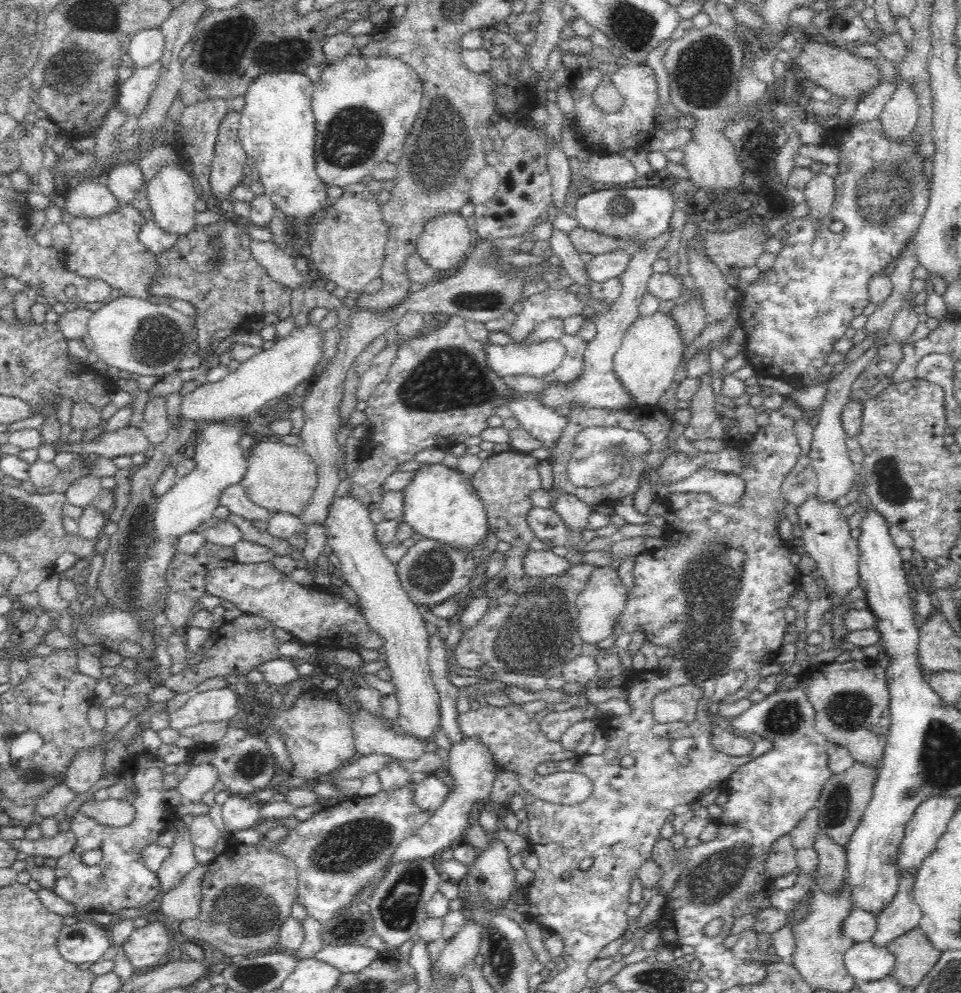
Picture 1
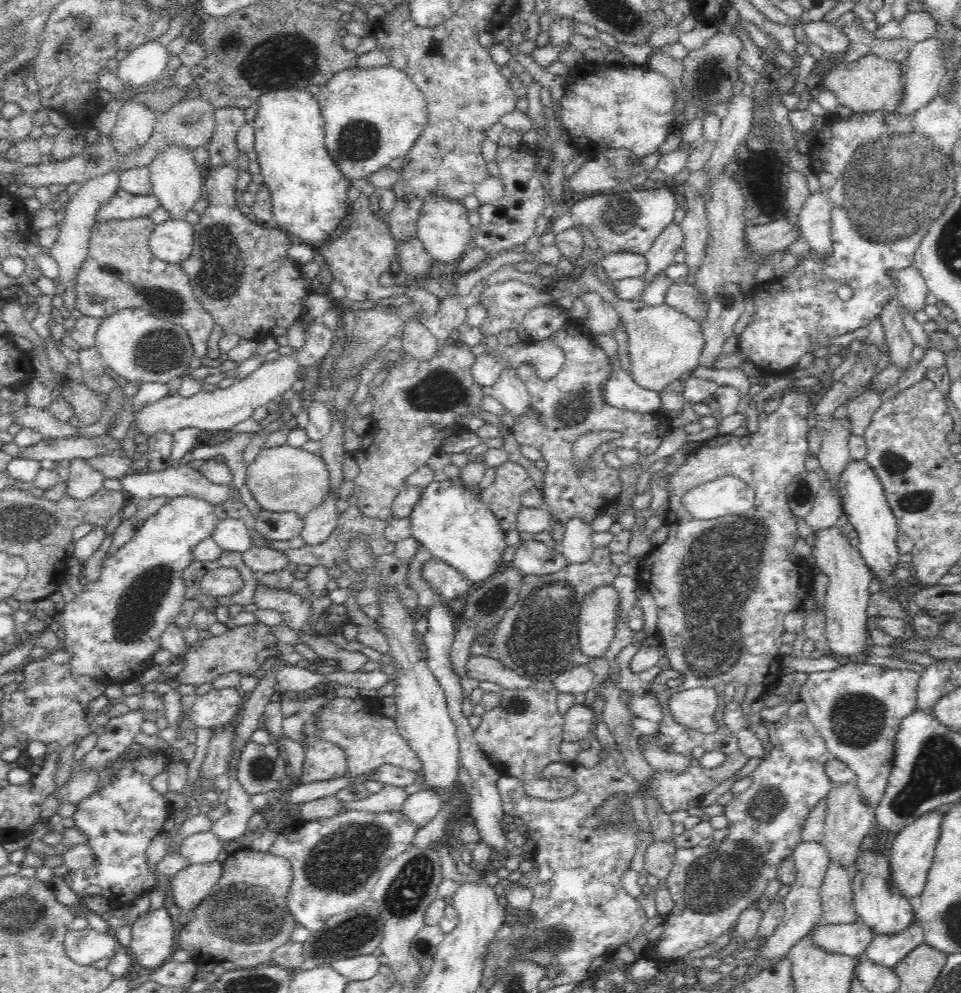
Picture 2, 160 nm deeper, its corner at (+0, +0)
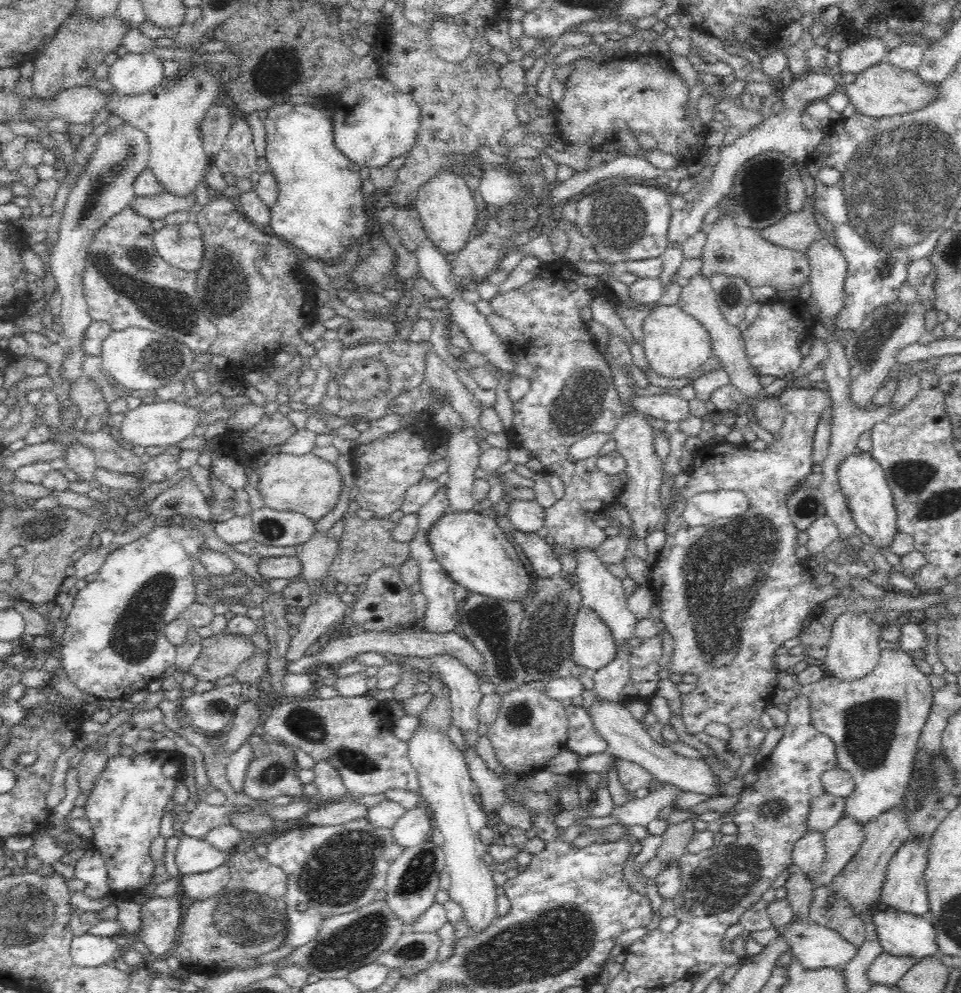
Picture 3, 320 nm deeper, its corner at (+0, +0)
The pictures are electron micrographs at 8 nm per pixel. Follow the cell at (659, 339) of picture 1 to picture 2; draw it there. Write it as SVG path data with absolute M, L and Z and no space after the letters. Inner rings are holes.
M584 250L587 263L582 266L581 275L573 282L568 289L559 292L562 298L571 298L575 301L583 301L585 294L597 290L601 298L608 302L626 323L628 334L628 352L630 353L630 364L632 364L631 378L634 383L642 388L660 393L663 388L671 385L679 385L684 374L691 373L700 366L700 358L706 346L702 325L689 317L686 317L676 308L668 307L666 304L659 306L648 306L642 300L621 300L602 284L598 285L594 277L592 264L603 258L601 250Z

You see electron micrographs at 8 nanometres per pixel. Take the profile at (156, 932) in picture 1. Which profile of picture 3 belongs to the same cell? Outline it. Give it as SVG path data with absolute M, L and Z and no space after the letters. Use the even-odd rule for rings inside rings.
M178 894L153 896L141 905L140 939L153 956L165 957L177 943L182 922L182 901Z

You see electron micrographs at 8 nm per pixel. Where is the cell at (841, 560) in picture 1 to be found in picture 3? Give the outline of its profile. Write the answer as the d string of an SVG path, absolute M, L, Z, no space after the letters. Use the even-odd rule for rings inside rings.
M866 613L838 617L831 630L826 658L821 662L826 674L844 683L864 680L879 663L881 655L881 649L878 647L879 632L880 626L874 624Z

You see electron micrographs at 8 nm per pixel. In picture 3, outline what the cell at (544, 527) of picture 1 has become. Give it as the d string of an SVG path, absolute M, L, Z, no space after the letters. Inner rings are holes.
M512 499L508 502L506 516L514 529L524 532L538 532L545 523L545 508L536 499Z

